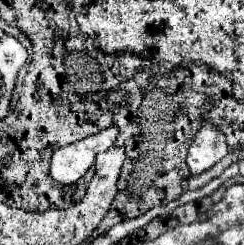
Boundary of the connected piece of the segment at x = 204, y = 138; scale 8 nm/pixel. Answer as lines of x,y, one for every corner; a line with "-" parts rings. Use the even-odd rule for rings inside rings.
205,121
201,129
195,133
193,143
189,147
189,155
187,155
189,171
193,175
199,175
211,169
215,163
219,163
225,155
227,155
225,135
215,125

